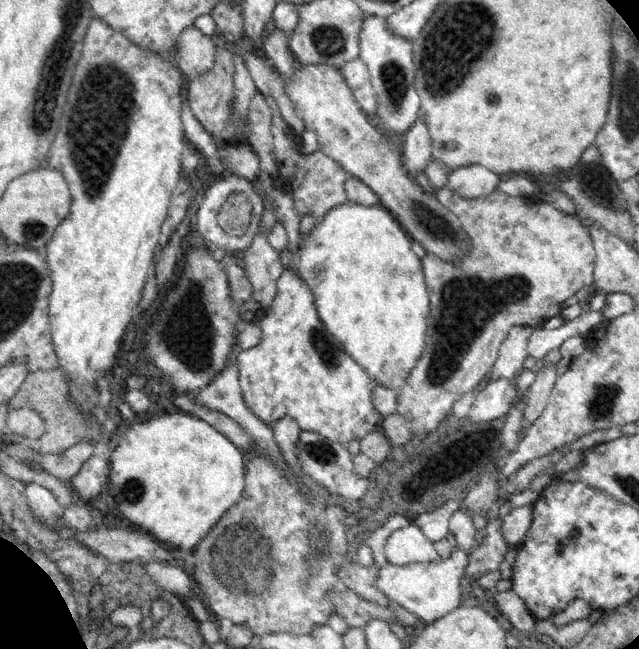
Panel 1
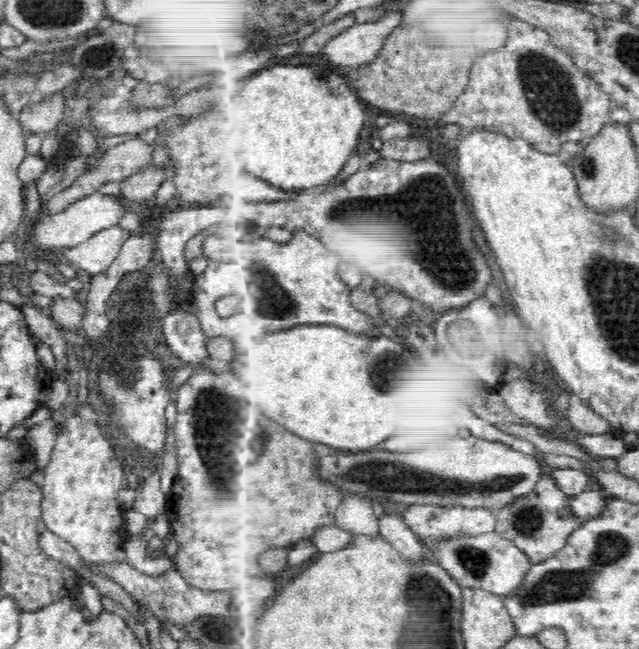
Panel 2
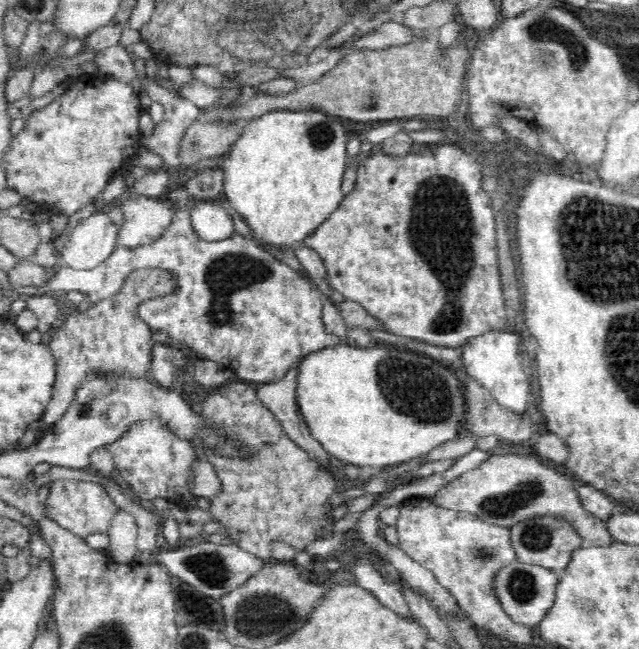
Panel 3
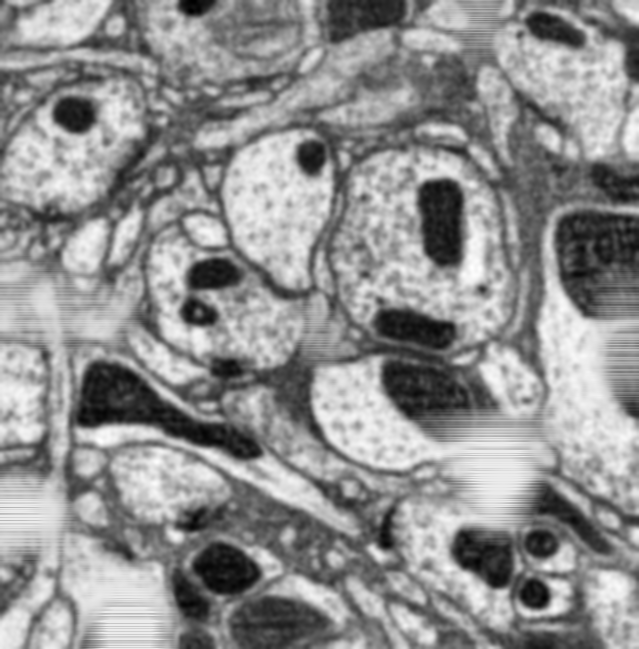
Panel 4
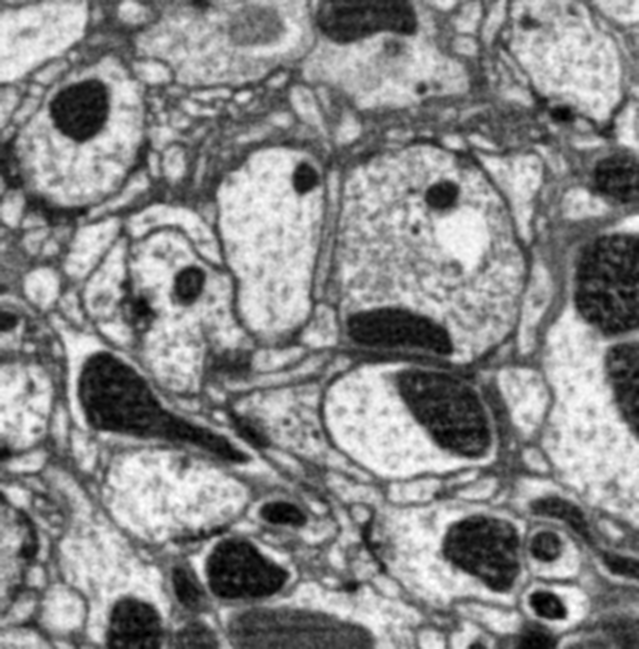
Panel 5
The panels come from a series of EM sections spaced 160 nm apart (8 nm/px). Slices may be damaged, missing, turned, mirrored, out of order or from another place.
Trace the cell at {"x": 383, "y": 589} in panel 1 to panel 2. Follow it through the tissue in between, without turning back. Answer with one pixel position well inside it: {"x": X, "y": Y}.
{"x": 92, "y": 215}

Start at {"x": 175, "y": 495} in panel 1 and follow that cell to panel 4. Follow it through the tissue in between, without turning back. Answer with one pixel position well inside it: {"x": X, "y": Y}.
{"x": 278, "y": 194}

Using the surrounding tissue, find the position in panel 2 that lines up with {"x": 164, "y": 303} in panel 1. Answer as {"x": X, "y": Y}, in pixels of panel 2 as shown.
{"x": 441, "y": 218}

